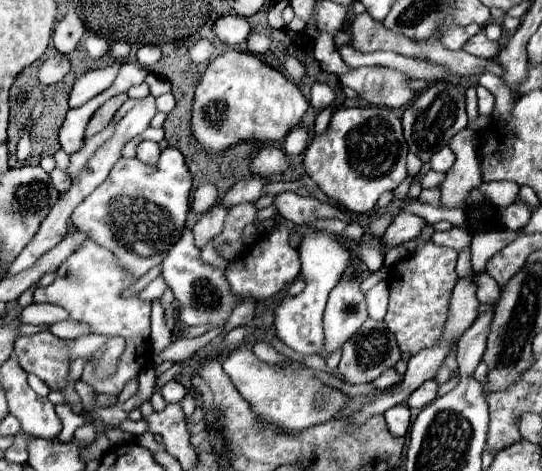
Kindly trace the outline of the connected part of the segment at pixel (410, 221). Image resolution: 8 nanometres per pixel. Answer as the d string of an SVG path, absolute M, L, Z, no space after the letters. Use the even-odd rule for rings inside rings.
M403 213L399 215L391 225L389 229L385 231L385 235L381 237L381 243L385 249L389 247L395 247L395 245L401 245L405 241L411 241L415 239L421 229L423 229L423 219L419 215L409 215L409 213Z

